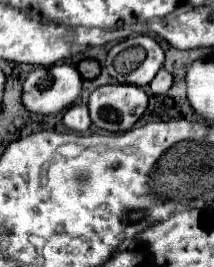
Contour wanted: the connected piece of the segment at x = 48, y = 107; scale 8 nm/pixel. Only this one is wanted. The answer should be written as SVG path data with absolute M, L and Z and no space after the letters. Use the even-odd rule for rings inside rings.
M70 64L36 68L24 82L22 102L34 114L56 114L70 106L82 90L82 78Z

